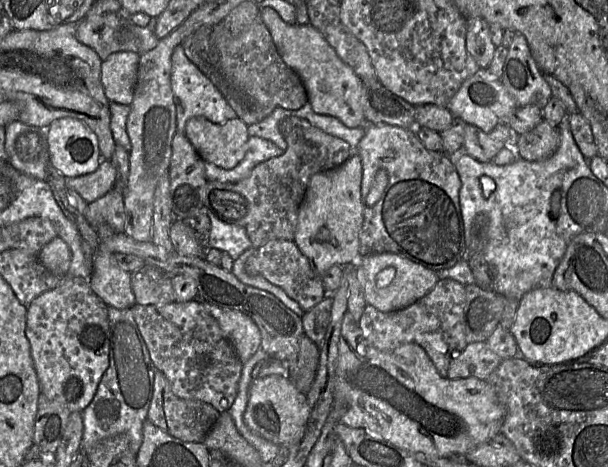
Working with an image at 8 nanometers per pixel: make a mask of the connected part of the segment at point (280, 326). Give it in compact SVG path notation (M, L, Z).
M117 232L104 242L111 252L132 254L141 258L145 264L155 266L170 276L185 274L191 277L197 288L199 301L207 302L219 308L228 308L249 316L258 326L262 348L269 357L283 362L293 359L299 351L299 342L304 334L302 320L288 309L278 298L264 290L242 283L231 271L207 262L203 256L184 256L176 250L169 252L150 242L141 242Z

